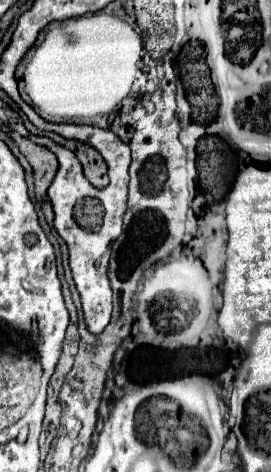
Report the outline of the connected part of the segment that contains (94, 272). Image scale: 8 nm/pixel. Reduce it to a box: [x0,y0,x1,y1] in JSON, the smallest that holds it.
[48,145,128,335]

